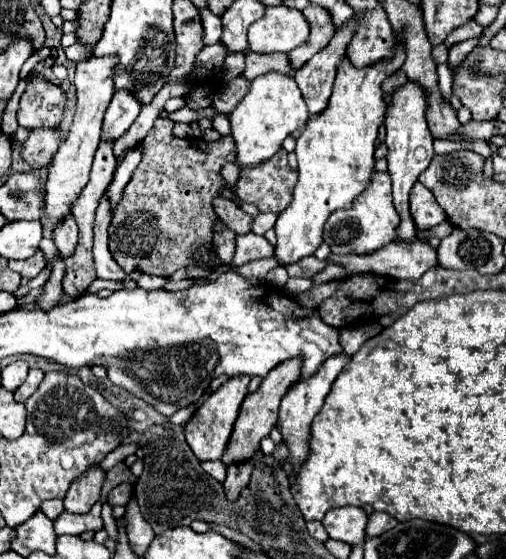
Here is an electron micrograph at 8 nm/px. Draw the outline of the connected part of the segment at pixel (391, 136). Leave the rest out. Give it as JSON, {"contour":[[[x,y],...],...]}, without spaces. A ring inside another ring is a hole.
{"contour":[[[408,81],[404,87],[396,89],[396,93],[392,95],[392,105],[386,111],[386,147],[388,147],[388,173],[392,177],[392,185],[394,185],[394,207],[400,215],[400,227],[398,231],[398,241],[412,241],[416,239],[416,227],[414,221],[410,217],[408,211],[408,195],[412,185],[416,183],[418,175],[430,165],[430,159],[434,157],[434,149],[432,149],[432,133],[428,131],[426,125],[426,97],[424,97],[424,89],[420,89],[420,85],[414,85],[412,81]]]}

